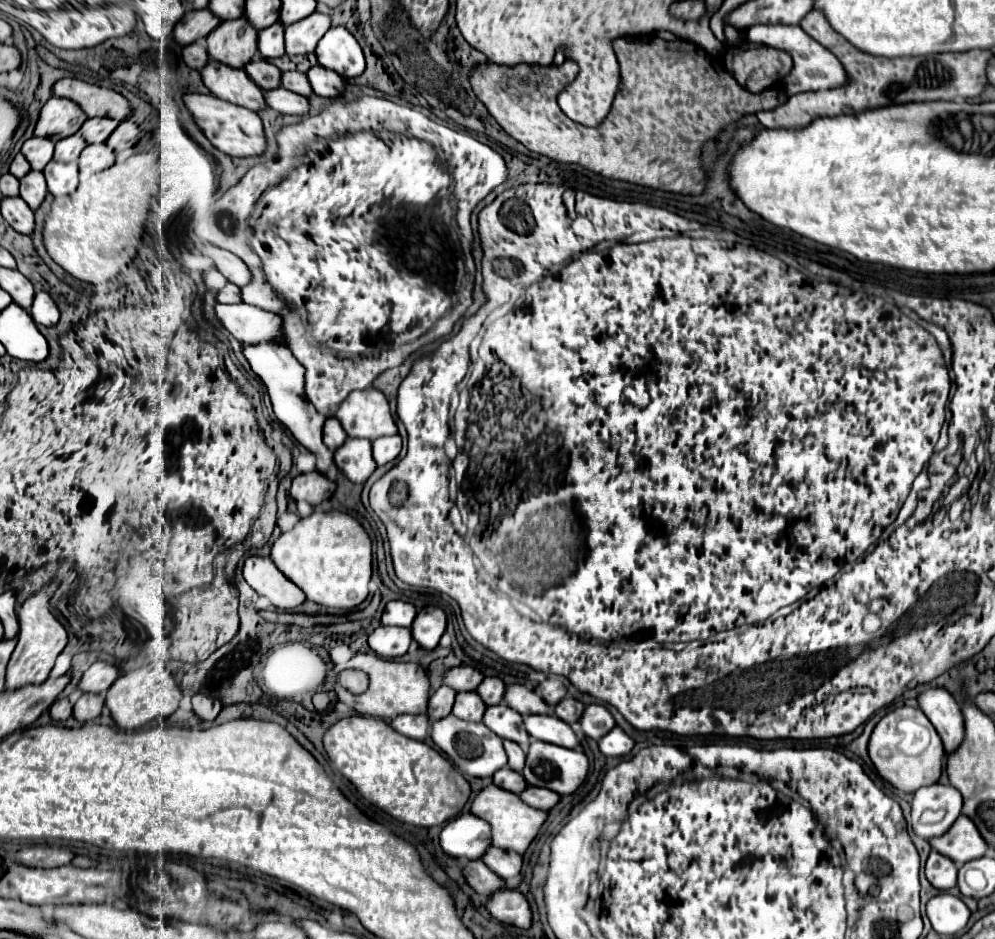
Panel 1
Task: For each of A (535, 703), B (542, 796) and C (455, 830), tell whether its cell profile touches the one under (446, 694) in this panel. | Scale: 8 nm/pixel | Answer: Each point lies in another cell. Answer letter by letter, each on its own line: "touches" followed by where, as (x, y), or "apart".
A: apart
B: apart
C: apart

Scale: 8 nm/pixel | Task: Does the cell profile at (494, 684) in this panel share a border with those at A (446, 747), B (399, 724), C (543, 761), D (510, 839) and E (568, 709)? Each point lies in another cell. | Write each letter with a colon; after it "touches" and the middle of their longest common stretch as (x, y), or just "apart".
A: apart
B: apart
C: apart
D: apart
E: apart

